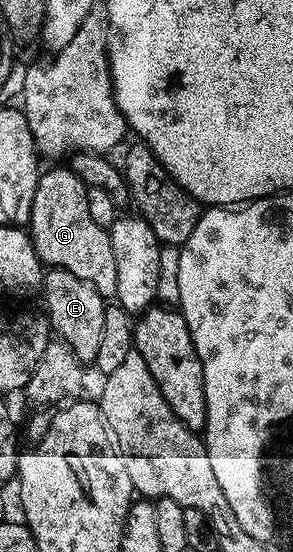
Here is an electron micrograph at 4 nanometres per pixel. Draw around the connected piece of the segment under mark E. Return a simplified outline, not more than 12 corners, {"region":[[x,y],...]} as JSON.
{"region":[[47,268],[41,297],[54,335],[94,365],[105,297]]}

